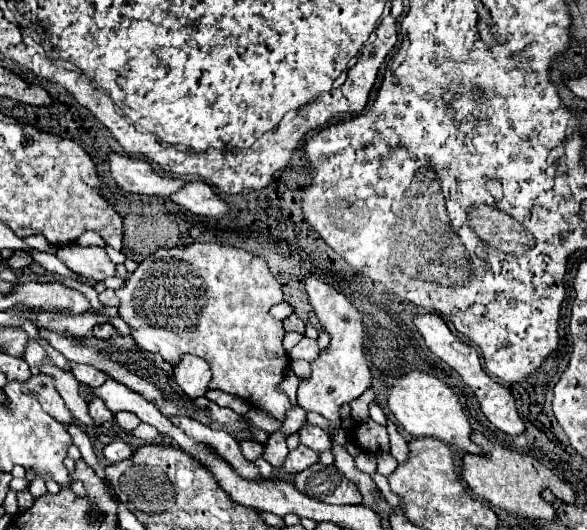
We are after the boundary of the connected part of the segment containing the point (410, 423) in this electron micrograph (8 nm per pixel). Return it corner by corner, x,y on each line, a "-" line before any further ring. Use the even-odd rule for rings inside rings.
410,372
398,378
388,396
388,408
392,410
394,418
404,426
404,430
416,438
432,436
450,446
460,448
468,454
480,454
480,448
470,440
472,426
458,402
458,396
450,386
426,372

